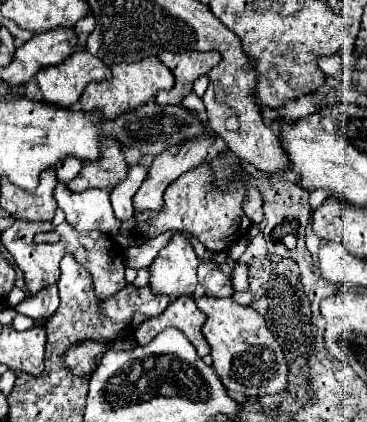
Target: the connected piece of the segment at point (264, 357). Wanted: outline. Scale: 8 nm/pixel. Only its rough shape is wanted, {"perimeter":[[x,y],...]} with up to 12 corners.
{"perimeter":[[202,295],[212,367],[242,397],[288,389],[284,351],[260,313]]}

